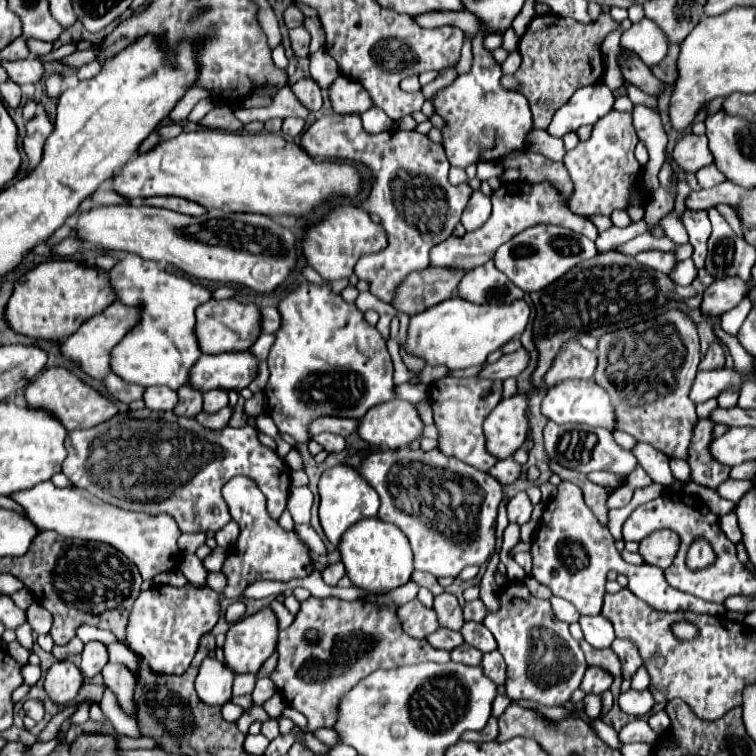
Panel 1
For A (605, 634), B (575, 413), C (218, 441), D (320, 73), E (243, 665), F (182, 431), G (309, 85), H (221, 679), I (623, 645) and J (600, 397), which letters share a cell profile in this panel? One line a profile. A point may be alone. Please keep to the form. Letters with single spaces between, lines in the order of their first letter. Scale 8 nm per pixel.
A
B J
C F
D
E
G
H
I

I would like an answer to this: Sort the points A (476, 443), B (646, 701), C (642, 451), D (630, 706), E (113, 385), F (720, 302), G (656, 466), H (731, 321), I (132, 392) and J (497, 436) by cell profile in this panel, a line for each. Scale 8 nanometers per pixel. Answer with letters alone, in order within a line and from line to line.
A
B D
C G
E I
F
H
J

